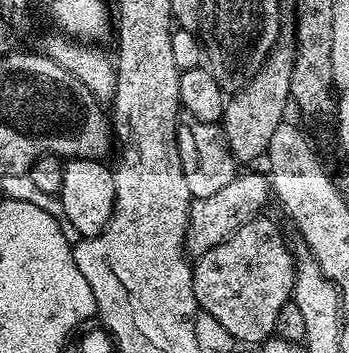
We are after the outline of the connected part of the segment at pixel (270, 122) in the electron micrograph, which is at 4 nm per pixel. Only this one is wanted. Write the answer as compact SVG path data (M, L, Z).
M278 43L269 52L269 57L259 67L252 81L236 90L225 102L223 132L225 143L238 162L253 161L256 157L266 156L271 135L275 135L275 127L285 120L285 108L290 108L291 67L293 66L292 44Z

